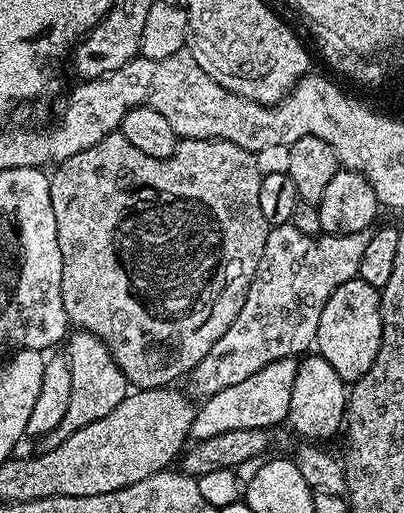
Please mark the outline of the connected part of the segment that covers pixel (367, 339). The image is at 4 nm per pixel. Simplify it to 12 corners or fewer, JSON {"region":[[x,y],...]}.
{"region":[[355,276],[323,304],[316,353],[352,384],[375,364],[381,295]]}

